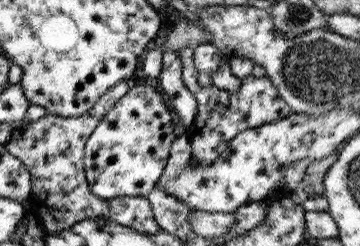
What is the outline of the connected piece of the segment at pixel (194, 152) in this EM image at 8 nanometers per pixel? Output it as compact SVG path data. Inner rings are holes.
M182 48L178 52L181 64L181 79L197 103L197 114L188 129L187 143L194 166L207 166L219 158L220 152L238 132L257 128L285 118L291 111L277 96L276 87L264 75L253 77L251 74L240 79L240 87L235 92L212 89L197 83L197 72L193 66L192 48Z

